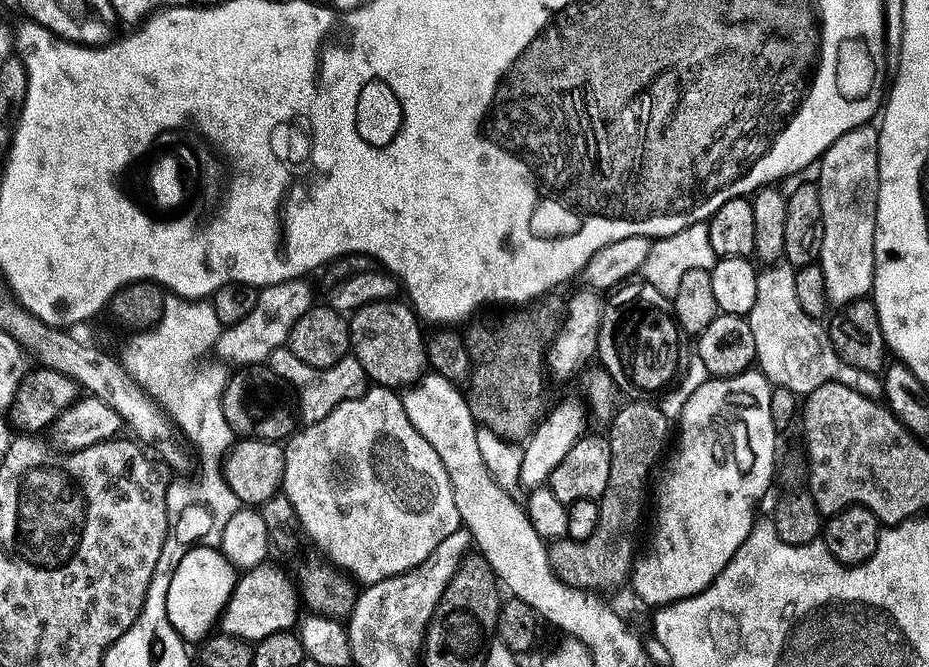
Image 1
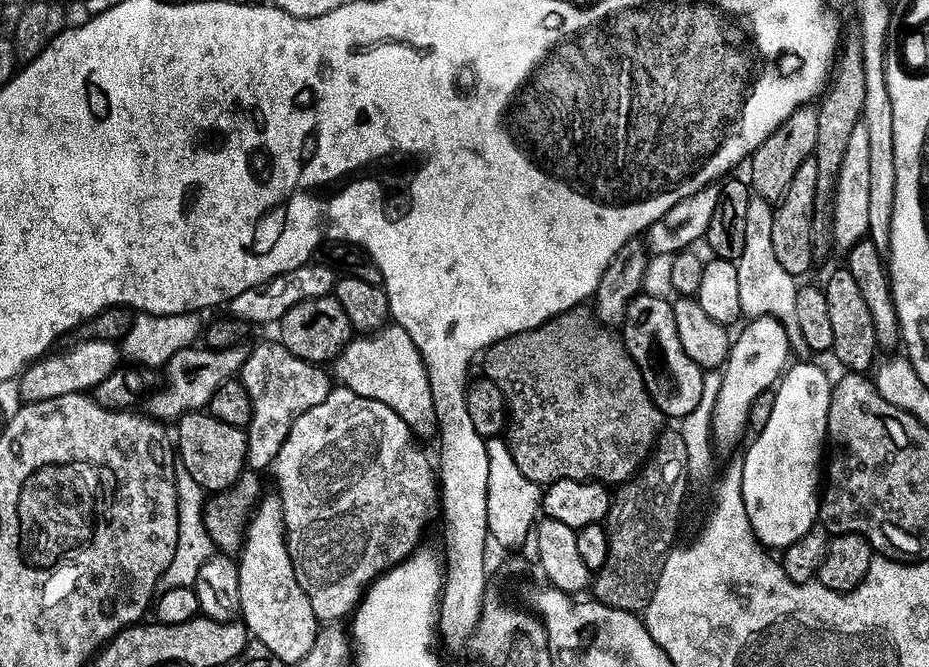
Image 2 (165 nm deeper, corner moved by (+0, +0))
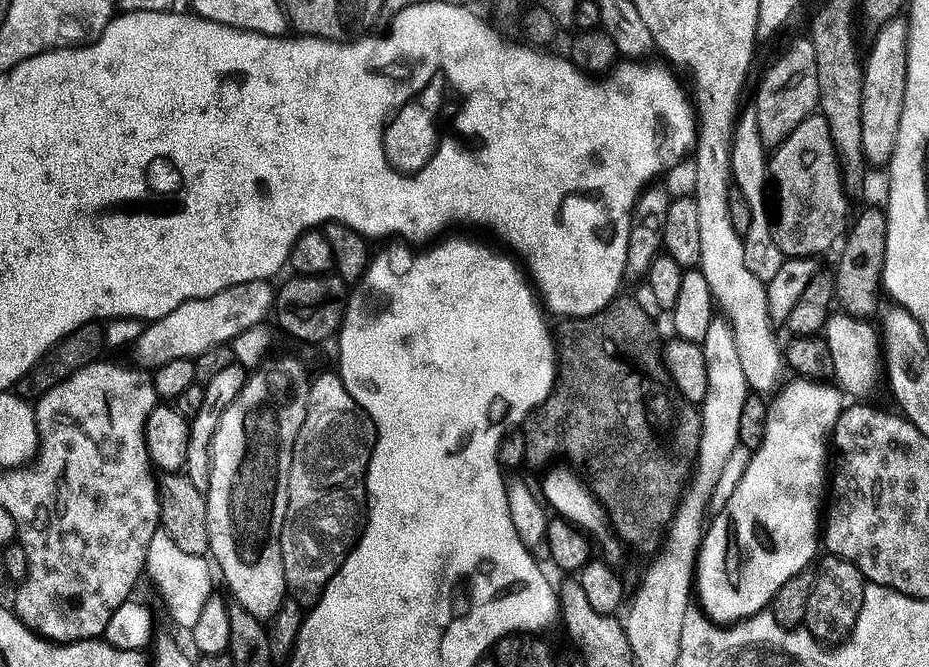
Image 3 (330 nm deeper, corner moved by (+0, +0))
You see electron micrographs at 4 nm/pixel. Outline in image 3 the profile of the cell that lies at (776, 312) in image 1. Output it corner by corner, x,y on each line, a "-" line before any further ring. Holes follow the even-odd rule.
748,110
739,117
736,134
732,138
732,179
736,189
745,195
749,203
752,221
750,230
744,235
746,265
754,277
768,285
781,270
785,257
778,250
778,242
774,231
773,213
768,213
768,188
770,189
770,152
764,148
759,134
758,118
755,111

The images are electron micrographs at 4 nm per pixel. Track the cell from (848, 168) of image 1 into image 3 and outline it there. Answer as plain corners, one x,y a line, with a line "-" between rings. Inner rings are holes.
895,18
878,28
872,50
867,51
864,65
864,97
862,98
862,146
867,163
873,168
891,165
902,122
908,81
908,23

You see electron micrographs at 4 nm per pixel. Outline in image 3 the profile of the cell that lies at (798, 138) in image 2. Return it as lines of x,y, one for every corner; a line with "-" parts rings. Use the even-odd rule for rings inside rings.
800,38
769,68
758,88
754,111
764,148
769,152
779,148
819,105
817,54
811,39

